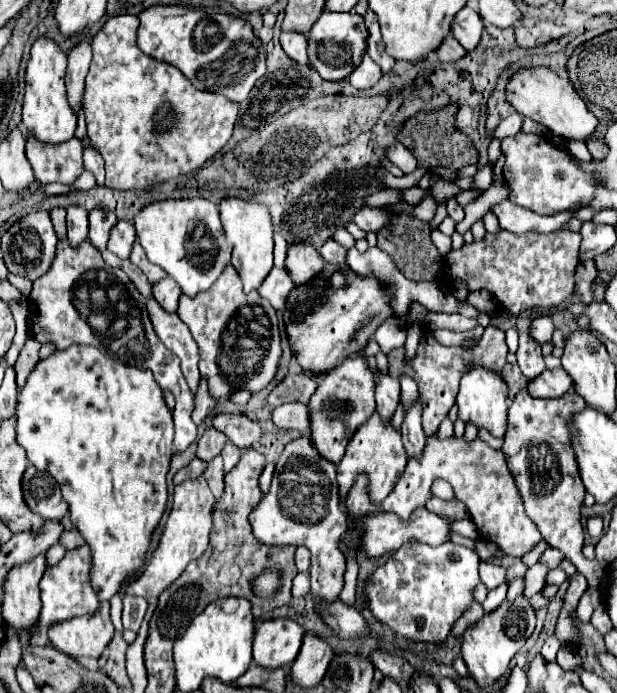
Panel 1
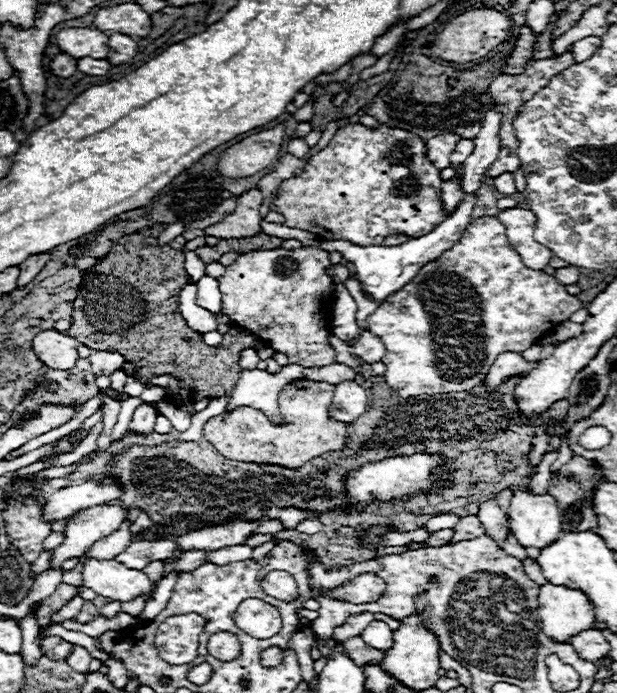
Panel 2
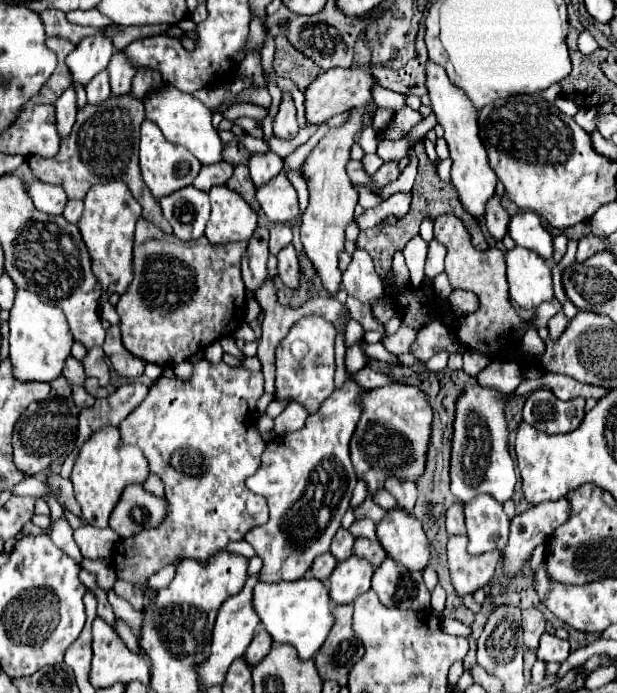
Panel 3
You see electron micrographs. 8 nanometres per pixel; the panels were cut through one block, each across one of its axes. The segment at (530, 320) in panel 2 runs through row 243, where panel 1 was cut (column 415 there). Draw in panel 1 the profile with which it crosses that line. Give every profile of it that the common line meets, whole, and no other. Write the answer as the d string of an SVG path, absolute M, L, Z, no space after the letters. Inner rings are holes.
M436 436L428 438L428 444L424 448L424 454L420 458L410 458L408 466L402 474L402 480L396 482L394 490L388 494L384 504L374 506L368 500L368 494L364 490L366 478L360 476L356 480L356 486L352 488L348 500L346 500L346 510L354 516L362 516L368 512L394 512L402 520L406 520L416 508L424 506L426 500L432 496L430 486L434 478L444 478L452 484L454 494L458 500L462 500L468 506L468 512L472 520L478 526L480 538L486 542L492 542L500 546L508 556L522 558L530 550L542 542L540 530L536 530L536 524L528 518L520 492L516 490L516 484L512 480L512 474L506 466L504 454L492 450L488 444L482 440L474 440L472 444L466 442L464 438L448 438L448 440L438 440Z

